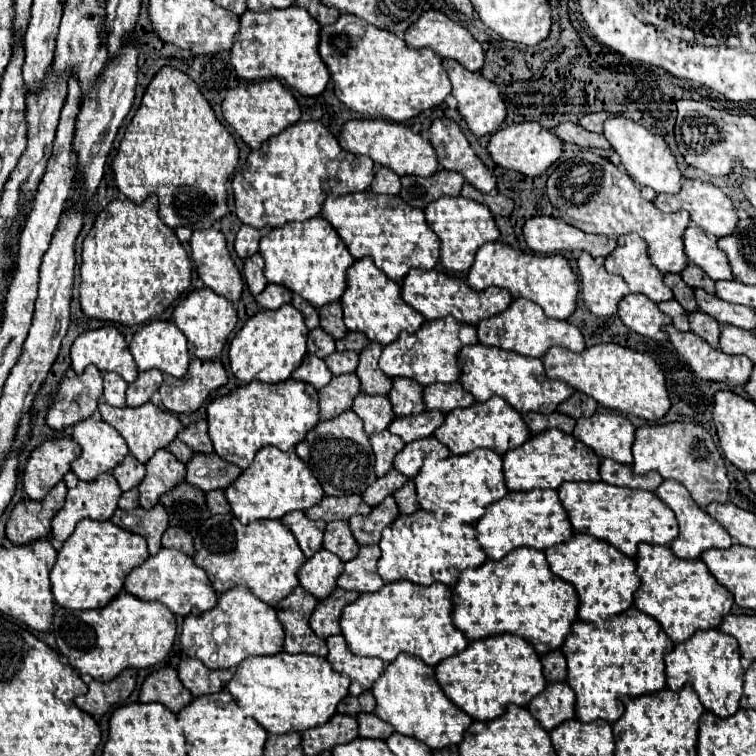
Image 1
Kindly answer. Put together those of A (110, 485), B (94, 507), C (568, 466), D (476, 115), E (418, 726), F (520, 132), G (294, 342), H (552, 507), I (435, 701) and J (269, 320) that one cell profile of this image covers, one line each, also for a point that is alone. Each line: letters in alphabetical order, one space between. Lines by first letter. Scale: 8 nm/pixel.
A B
C
D
E I
F
G J
H

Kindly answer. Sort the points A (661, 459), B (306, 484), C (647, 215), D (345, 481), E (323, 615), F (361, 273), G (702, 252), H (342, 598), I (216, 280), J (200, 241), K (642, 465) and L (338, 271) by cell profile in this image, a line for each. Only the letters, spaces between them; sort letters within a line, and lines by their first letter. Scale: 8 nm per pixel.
A K
B
C
D
E H
F
G
I J
L

